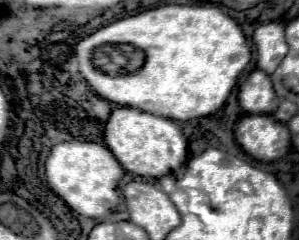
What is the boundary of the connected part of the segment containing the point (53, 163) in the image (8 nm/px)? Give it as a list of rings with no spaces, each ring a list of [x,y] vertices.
[[[61,142],[51,148],[51,154],[45,162],[45,176],[53,192],[61,196],[77,214],[95,218],[99,222],[119,206],[117,184],[123,174],[125,170],[117,158],[113,158],[111,150],[99,142]]]

